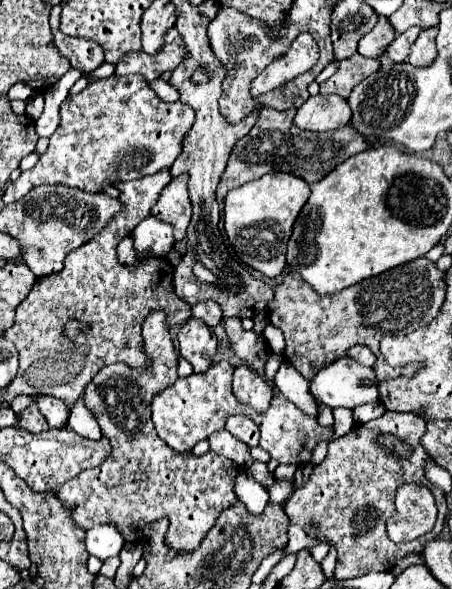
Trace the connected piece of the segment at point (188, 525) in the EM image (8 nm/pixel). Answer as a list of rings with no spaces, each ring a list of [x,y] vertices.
[[[154,311],[146,321],[142,329],[144,345],[148,357],[152,357],[152,369],[132,369],[122,363],[106,365],[100,369],[100,373],[86,385],[84,399],[86,407],[94,413],[94,417],[100,423],[102,435],[110,439],[112,450],[110,457],[94,469],[86,469],[80,475],[72,477],[58,489],[60,503],[70,511],[74,525],[88,531],[96,525],[114,525],[126,543],[134,543],[134,537],[142,537],[142,529],[158,521],[160,517],[168,517],[169,527],[166,533],[166,543],[174,547],[176,551],[194,551],[202,537],[210,531],[210,527],[216,523],[220,513],[228,509],[228,505],[234,505],[238,501],[234,493],[234,483],[240,473],[240,467],[234,461],[228,461],[212,451],[208,451],[202,457],[194,457],[192,453],[176,453],[172,447],[168,447],[164,441],[160,441],[154,425],[152,425],[152,411],[150,403],[156,393],[162,393],[164,387],[172,385],[178,379],[176,365],[178,357],[174,353],[174,345],[170,341],[170,333],[166,327],[166,315],[162,311]]]

